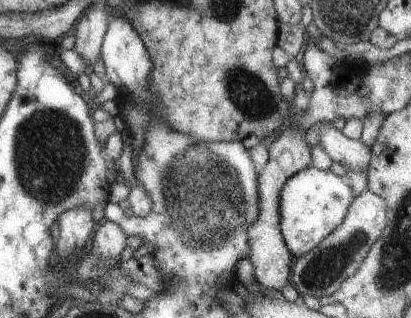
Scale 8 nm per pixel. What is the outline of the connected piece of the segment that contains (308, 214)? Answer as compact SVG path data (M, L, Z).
M303 169L291 177L281 193L281 231L295 259L303 257L325 237L335 233L345 223L349 209L357 197L359 195L355 193L351 181L333 169Z

